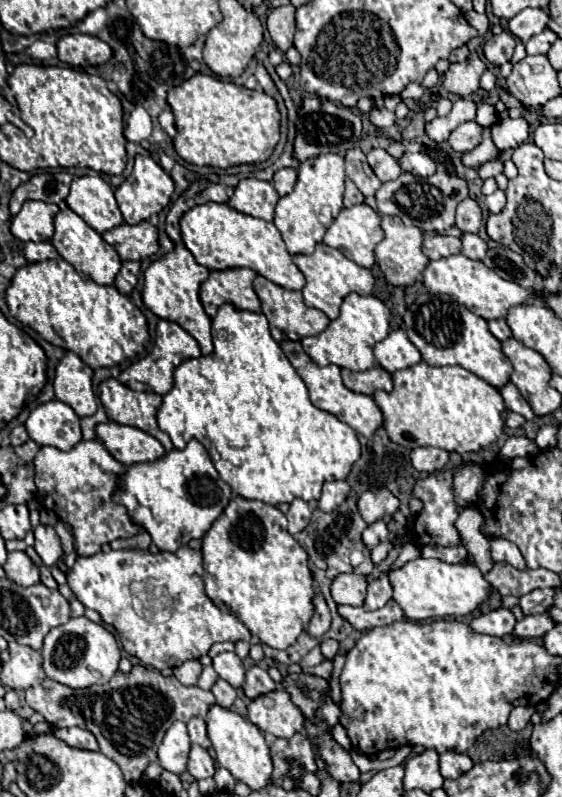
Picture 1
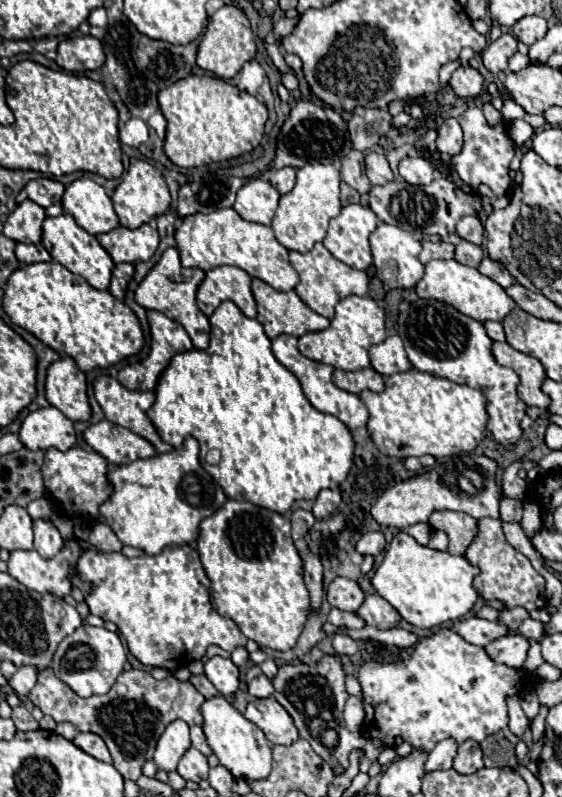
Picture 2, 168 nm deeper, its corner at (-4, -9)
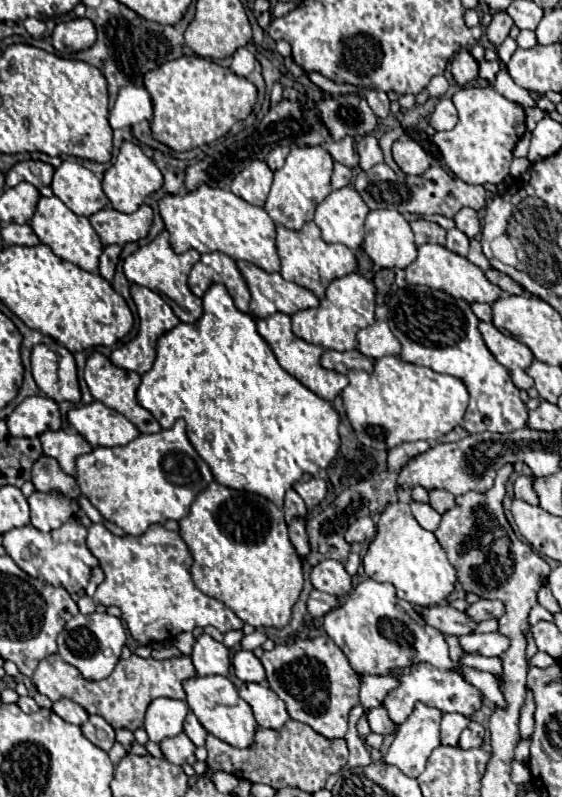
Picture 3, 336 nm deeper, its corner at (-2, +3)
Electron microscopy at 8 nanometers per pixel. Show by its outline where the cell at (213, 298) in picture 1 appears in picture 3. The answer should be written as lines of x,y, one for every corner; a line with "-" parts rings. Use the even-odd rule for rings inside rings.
222,252
202,254
200,260
194,264
194,268
188,274
188,288
196,296
202,296
214,282
220,282
228,288
240,312
248,312
250,292
246,288
246,282
240,270
236,268
236,262

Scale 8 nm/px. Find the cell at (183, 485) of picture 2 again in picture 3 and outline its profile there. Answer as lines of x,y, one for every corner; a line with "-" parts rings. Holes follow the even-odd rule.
180,418
172,428
156,434
140,434
126,446
98,446
76,460
76,480
82,494
100,514
120,526
126,534
140,536
154,522
180,520
190,512
194,496
214,478
208,464
198,456
186,436
186,422

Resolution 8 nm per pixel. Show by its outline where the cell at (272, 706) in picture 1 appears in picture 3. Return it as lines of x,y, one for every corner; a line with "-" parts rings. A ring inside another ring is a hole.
246,682
240,686
238,694
252,706
254,718
262,728
282,728
282,724
290,718
282,700
278,700
278,696
262,684

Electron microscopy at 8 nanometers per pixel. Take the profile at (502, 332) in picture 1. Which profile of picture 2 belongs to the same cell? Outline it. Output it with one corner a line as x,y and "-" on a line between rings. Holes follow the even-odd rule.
484,322
484,328
486,328
486,332
488,332
488,336
492,340
496,340
496,342
504,342
506,340
504,328
502,328
500,322

